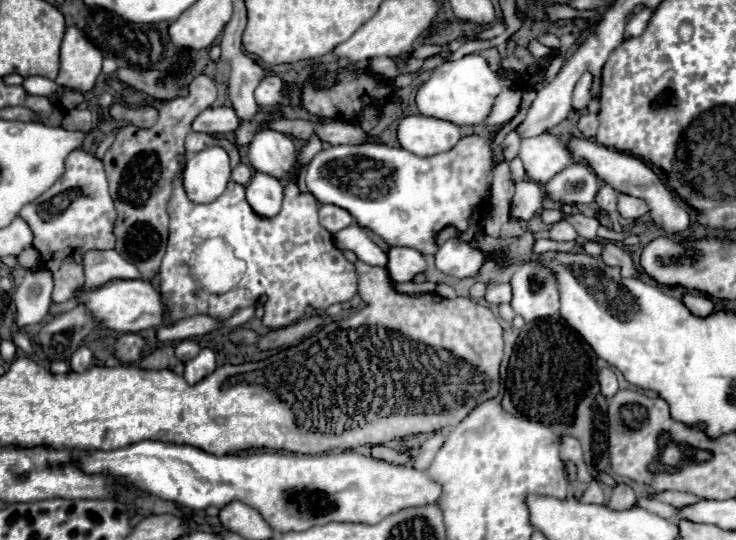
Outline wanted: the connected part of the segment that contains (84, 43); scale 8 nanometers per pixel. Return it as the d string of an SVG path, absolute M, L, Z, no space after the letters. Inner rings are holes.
M70 26L60 48L60 72L56 84L62 88L88 92L102 72L102 52L90 44L78 28Z

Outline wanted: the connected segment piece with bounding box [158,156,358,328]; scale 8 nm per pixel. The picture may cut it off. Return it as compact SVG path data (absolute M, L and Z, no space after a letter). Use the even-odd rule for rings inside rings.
M178 156L178 162L180 172L172 180L172 196L168 200L170 238L158 282L172 322L196 314L224 322L238 308L251 306L265 295L268 302L264 304L264 326L282 328L302 320L306 306L326 310L330 304L344 304L356 294L358 280L354 264L342 256L332 234L320 226L316 198L310 192L302 192L296 180L284 186L282 210L274 218L262 218L250 208L244 186L236 182L230 182L218 200L194 204L188 200L182 184L186 156ZM188 256L192 256L192 276L188 276ZM192 278L206 292L200 292L200 288L192 284Z

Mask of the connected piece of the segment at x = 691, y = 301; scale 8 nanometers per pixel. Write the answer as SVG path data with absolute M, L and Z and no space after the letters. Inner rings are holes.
M684 294L682 302L698 318L706 318L706 316L710 316L716 310L714 308L716 306L714 300L708 298L708 296L704 296L704 294Z

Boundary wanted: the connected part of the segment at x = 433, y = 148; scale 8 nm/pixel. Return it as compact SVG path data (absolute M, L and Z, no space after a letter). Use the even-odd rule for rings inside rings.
M422 114L406 116L398 126L398 140L402 148L420 158L448 152L460 138L460 126Z

